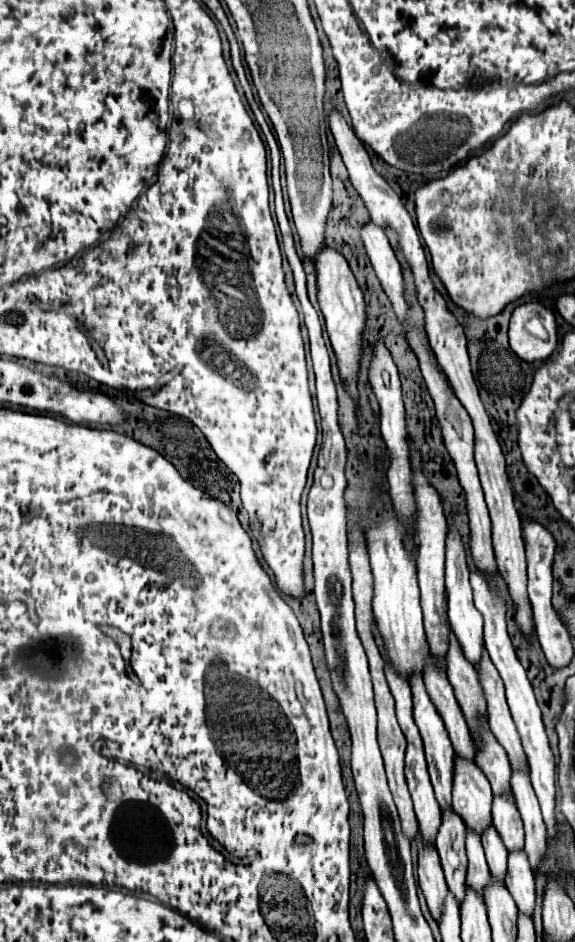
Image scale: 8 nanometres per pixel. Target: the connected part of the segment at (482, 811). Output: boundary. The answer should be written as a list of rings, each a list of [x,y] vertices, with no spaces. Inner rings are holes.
[[[454,757],[454,787],[452,787],[452,807],[464,819],[468,827],[482,833],[490,823],[490,805],[492,805],[492,789],[482,775],[482,769],[466,759]]]

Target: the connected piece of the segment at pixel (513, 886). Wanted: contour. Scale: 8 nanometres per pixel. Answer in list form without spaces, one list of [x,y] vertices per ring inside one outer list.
[[[510,851],[508,853],[508,869],[506,869],[506,887],[518,905],[520,911],[532,915],[534,911],[534,875],[532,867],[526,859],[526,851]]]

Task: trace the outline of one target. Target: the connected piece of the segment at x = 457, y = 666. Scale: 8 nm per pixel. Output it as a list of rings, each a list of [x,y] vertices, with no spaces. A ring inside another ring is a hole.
[[[450,629],[450,647],[446,651],[446,671],[450,685],[454,687],[454,695],[462,707],[462,713],[468,725],[474,727],[474,715],[486,717],[486,701],[482,697],[476,669],[462,655],[462,647],[458,647],[458,639],[454,639],[452,629]]]

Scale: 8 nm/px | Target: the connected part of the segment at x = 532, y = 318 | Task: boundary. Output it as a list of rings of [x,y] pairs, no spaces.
[[[538,301],[518,305],[510,317],[510,347],[524,361],[548,359],[558,343],[552,309]]]

